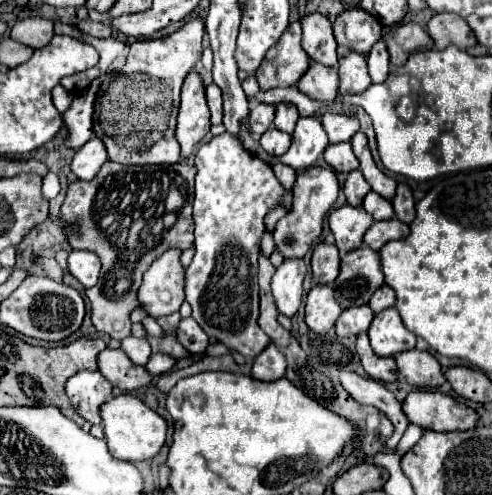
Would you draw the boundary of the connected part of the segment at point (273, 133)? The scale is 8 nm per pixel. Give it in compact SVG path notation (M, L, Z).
M270 128L262 134L260 138L260 144L266 152L274 154L274 156L280 156L284 154L288 148L290 148L290 142L292 142L292 136L282 132L282 130L276 130L276 128Z

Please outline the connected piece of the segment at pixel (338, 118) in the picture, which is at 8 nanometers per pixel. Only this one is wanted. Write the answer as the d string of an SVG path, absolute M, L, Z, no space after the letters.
M322 114L322 126L328 132L330 144L346 142L358 132L358 118L344 114Z

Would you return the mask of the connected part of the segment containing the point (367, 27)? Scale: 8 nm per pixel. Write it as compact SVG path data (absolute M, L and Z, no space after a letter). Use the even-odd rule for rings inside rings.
M350 8L338 14L334 22L334 36L338 44L354 52L368 54L370 48L382 38L382 26L378 18L366 10Z

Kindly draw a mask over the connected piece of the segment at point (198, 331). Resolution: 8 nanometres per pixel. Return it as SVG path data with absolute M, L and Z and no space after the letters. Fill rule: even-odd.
M182 318L176 328L176 340L182 342L182 346L190 354L202 354L208 346L208 338L204 330L194 322L194 318Z

